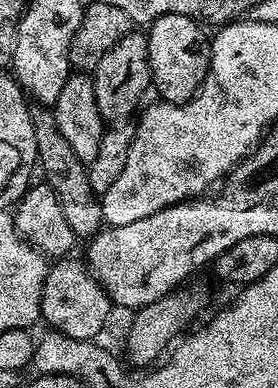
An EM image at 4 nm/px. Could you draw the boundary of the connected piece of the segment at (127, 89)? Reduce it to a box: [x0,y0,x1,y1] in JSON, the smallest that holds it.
[91,29,152,125]

